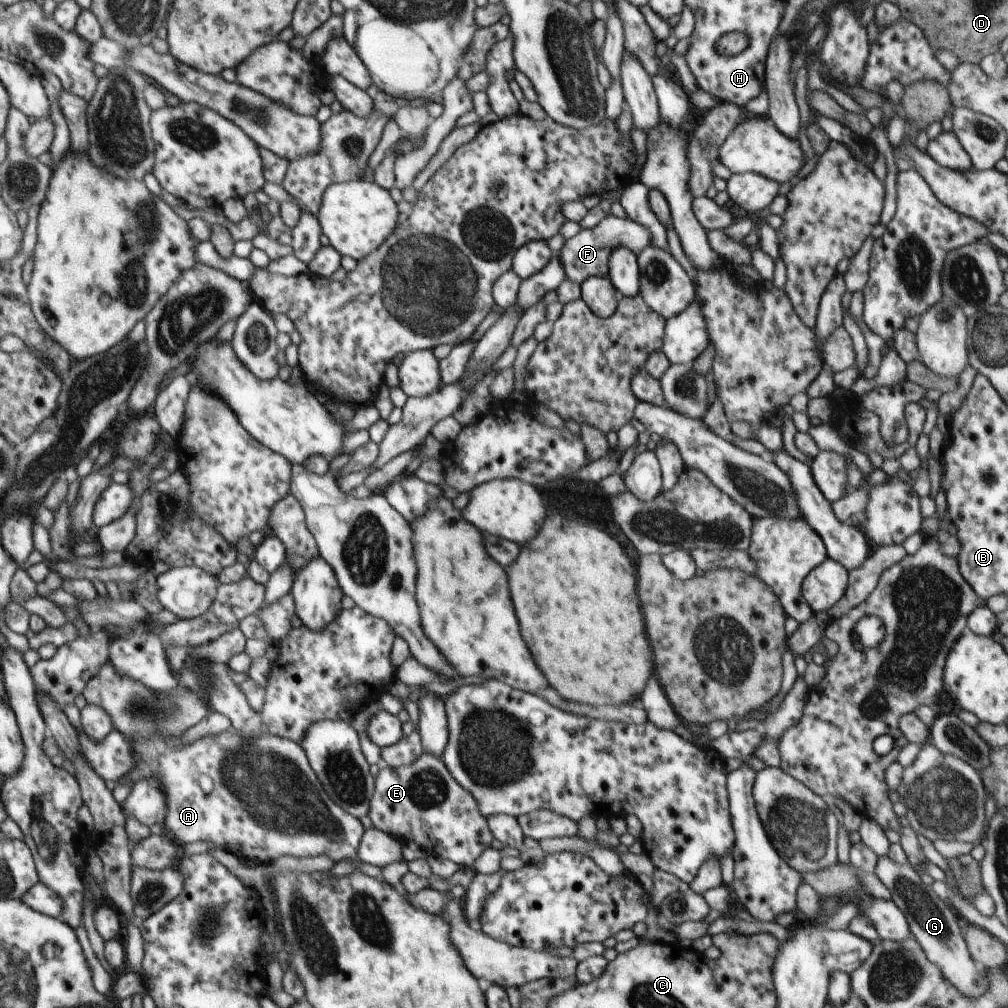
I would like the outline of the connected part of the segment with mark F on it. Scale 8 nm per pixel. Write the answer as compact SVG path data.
M610 214L594 228L582 229L576 236L569 238L559 250L558 258L562 263L566 279L581 285L589 276L606 277L609 274L610 253L618 247L628 247L636 255L651 244L651 234L644 225L630 218L620 219Z

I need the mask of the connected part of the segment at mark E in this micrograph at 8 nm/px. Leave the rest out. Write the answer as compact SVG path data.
M423 752L418 760L415 760L411 765L401 766L398 768L392 768L385 765L381 765L379 770L379 775L375 779L375 792L371 798L370 807L369 807L369 817L373 822L373 826L383 830L388 834L392 834L402 845L408 844L408 841L416 843L422 850L429 852L430 855L441 856L442 858L448 858L452 862L456 862L460 868L470 868L475 863L475 860L492 844L495 836L490 830L487 818L480 812L480 809L477 805L477 800L467 791L462 788L461 784L458 784L454 777L450 774L448 767L445 765L445 762L442 760L442 757Z

